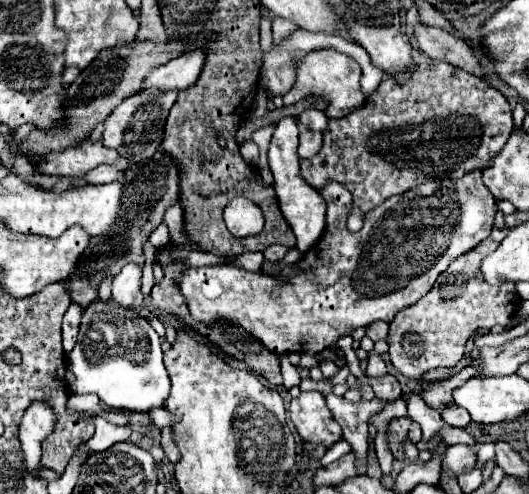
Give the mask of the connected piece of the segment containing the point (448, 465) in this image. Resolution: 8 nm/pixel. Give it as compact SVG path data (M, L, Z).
M448 446L448 452L444 454L444 460L442 460L442 470L452 476L460 476L464 472L470 472L474 464L476 464L476 454L472 448Z

